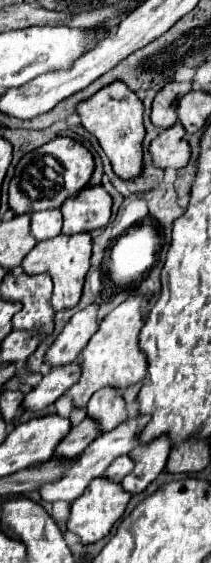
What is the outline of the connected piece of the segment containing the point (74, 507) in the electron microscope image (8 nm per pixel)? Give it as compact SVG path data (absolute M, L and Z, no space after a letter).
M105 476L95 478L87 486L85 494L81 498L73 500L73 504L71 504L71 516L67 520L67 528L71 532L75 532L81 538L83 544L97 542L103 536L107 536L109 530L111 530L111 526L123 516L129 498L131 498L131 494L119 482L109 482L109 478L105 478Z

